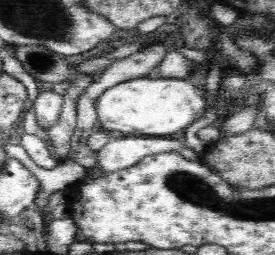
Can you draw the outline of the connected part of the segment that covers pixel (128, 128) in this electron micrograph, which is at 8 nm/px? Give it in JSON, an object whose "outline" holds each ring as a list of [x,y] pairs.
{"outline":[[[154,74],[116,84],[104,90],[94,102],[97,130],[88,136],[86,145],[98,152],[117,134],[168,137],[180,133],[204,116],[208,100],[204,99],[203,89],[182,78],[160,78]]]}

